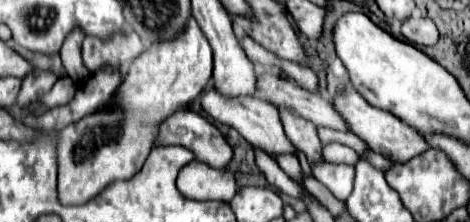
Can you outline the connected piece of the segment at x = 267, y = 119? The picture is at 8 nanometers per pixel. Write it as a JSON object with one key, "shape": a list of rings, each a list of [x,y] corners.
{"shape":[[[211,84],[205,88],[201,98],[203,98],[201,106],[211,118],[219,120],[221,124],[235,128],[251,146],[257,146],[271,156],[297,154],[297,148],[293,146],[293,142],[285,136],[285,130],[283,130],[283,124],[281,124],[281,118],[279,118],[279,108],[275,108],[273,102],[269,104],[269,100],[259,100],[259,98],[229,100],[229,98],[223,98]]]}

